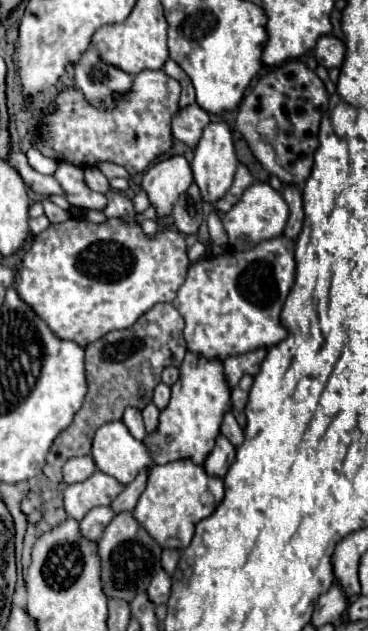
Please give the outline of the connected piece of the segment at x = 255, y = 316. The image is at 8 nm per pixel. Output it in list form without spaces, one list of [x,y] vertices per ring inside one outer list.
[[[280,235],[268,241],[260,241],[248,251],[228,249],[220,255],[208,255],[202,261],[190,263],[188,277],[174,299],[176,309],[186,321],[184,337],[188,341],[188,349],[208,359],[226,359],[230,355],[280,343],[288,335],[288,329],[284,329],[280,321],[280,311],[294,281],[294,247],[296,243],[290,237]]]

